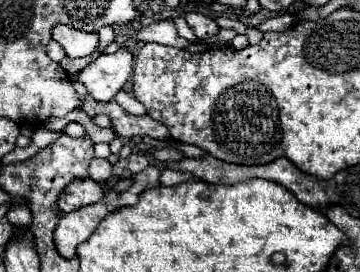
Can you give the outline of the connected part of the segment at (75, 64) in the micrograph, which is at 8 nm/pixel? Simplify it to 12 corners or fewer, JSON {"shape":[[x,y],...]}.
{"shape":[[96,49],[91,55],[72,59],[66,56],[59,65],[70,76],[84,69],[99,57]]}

